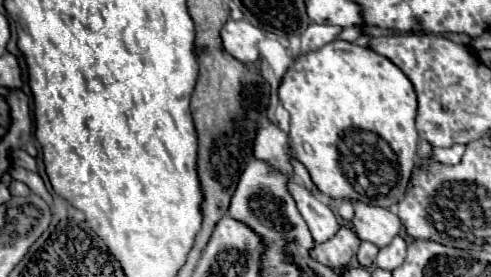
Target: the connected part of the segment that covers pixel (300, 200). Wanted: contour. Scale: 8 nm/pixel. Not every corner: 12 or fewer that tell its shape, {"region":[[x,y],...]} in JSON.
{"region":[[290,180],[298,210],[318,244],[340,228],[334,212]]}

